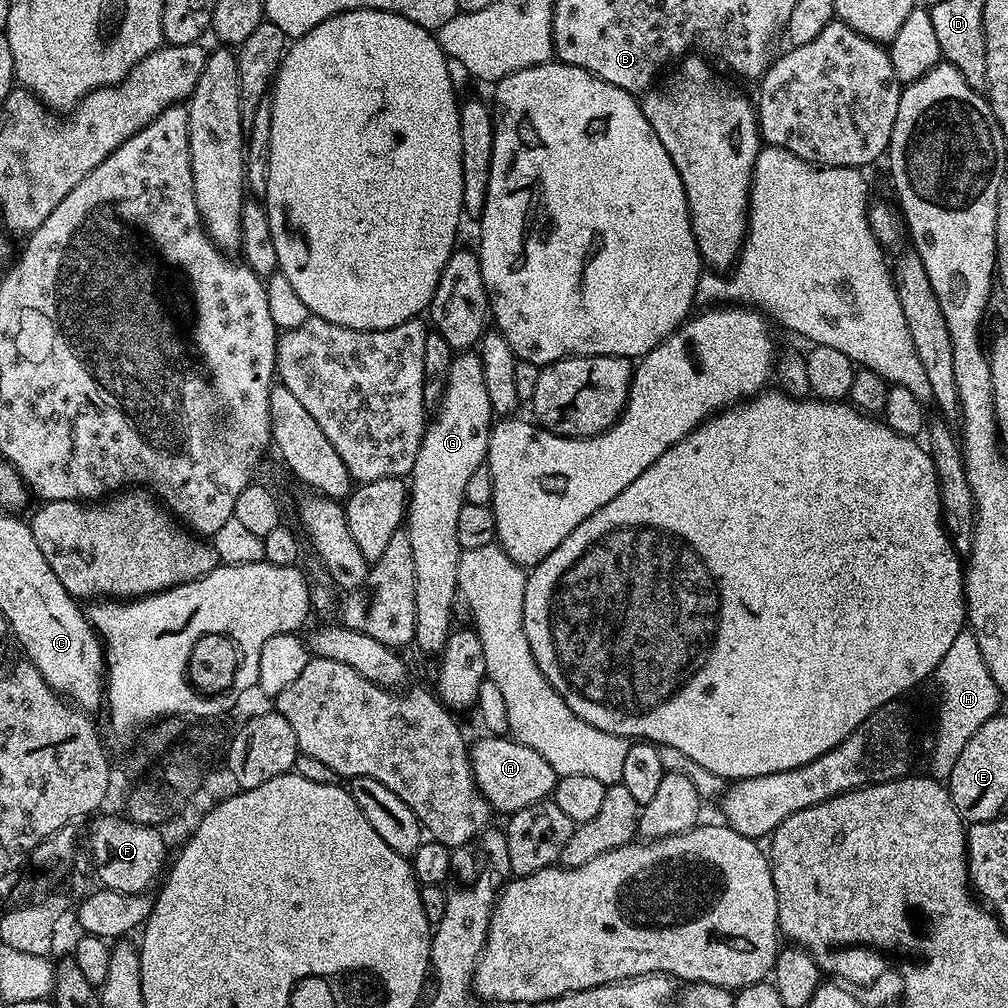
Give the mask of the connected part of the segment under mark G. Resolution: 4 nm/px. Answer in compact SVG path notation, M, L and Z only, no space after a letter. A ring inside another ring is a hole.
M464 350L453 359L448 375L444 397L438 405L440 413L436 421L424 430L422 446L410 473L406 531L410 538L410 554L414 554L414 626L416 627L415 647L424 652L440 654L448 642L448 633L453 631L452 607L458 604L458 589L462 584L460 575L460 554L458 542L459 512L465 502L466 482L474 470L485 467L488 459L488 439L492 433L494 413L490 397L486 394L486 378L482 378L482 362L472 350Z

